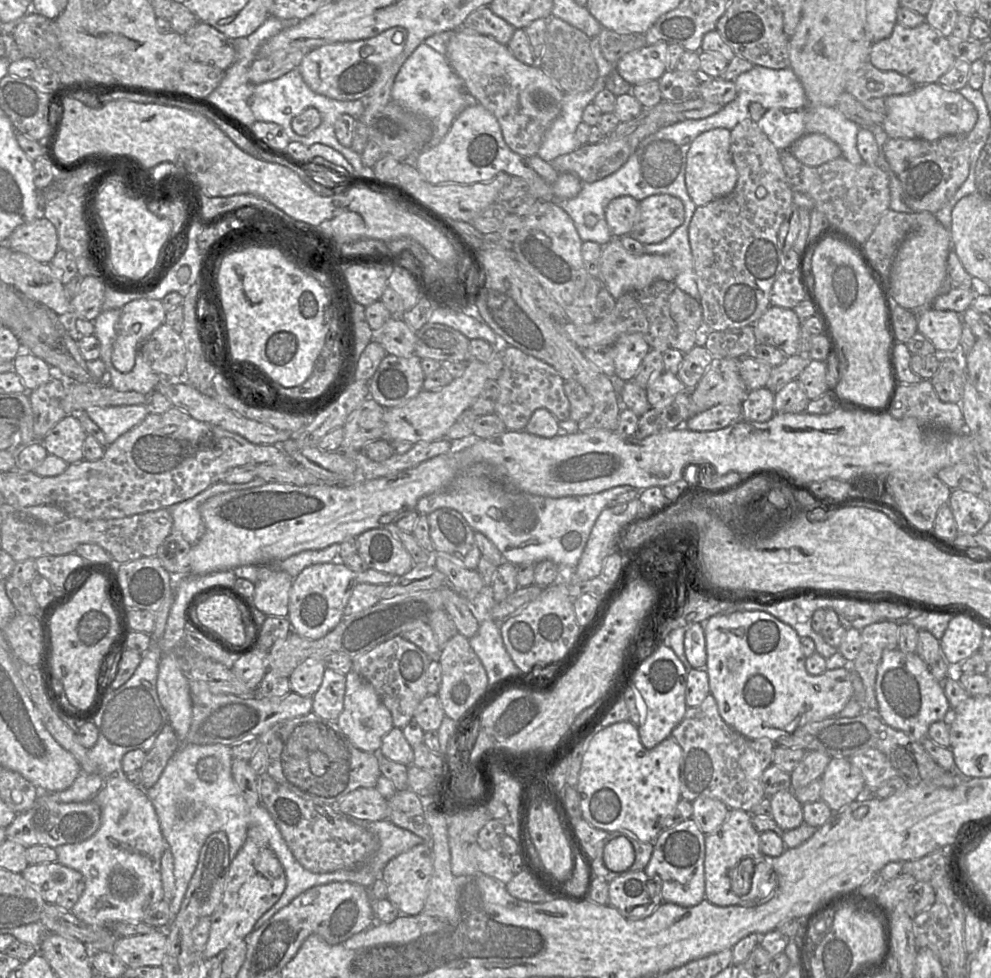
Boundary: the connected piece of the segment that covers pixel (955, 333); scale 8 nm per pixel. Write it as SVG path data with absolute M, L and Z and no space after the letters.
M932 307L917 312L918 332L928 338L941 352L956 352L960 346L964 324L959 313L935 310Z

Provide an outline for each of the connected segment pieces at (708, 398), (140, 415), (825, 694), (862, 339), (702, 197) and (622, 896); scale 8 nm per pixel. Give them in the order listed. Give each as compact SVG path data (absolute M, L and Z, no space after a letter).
M714 358L691 392L692 415L718 404L742 403L748 389L739 374L738 360Z
M143 404L96 407L86 412L103 431L108 445L141 423L149 414Z
M736 611L718 614L700 624L705 634L705 670L709 678L710 695L714 697L719 714L726 724L748 739L775 742L808 723L836 716L854 698L851 675L847 668L827 669L819 675L809 674L797 632L767 612Z
M831 238L825 239L812 255L805 257L804 270L837 344L839 378L836 392L846 402L854 401L870 408L890 408L897 391L890 362L894 337L878 280L850 248Z
M715 128L698 135L687 153L685 184L687 192L696 206L730 194L735 188L738 174L730 152L730 130Z
M643 870L609 882L609 905L629 919L649 917L662 902L660 885L649 879Z

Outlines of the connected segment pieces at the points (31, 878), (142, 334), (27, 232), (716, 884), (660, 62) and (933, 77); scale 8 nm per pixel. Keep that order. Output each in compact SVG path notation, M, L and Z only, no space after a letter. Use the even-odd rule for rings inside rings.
M58 862L28 865L21 874L47 904L54 904L59 896L83 879L81 873Z
M139 298L120 309L119 335L111 355L113 366L130 372L141 343L165 321L166 310L160 300Z
M43 216L16 228L6 244L15 251L47 264L60 249L55 226Z
M729 809L725 821L712 833L705 836L705 900L720 906L742 906L742 907L755 907L761 904L761 900L765 898L765 893L759 894L758 890L761 887L765 889L762 882L753 883L748 894L739 897L732 889L731 879L729 873L745 858L761 859L764 858L760 851L760 833L756 831L751 821L751 814L741 809Z
M668 43L646 45L622 56L614 69L632 86L658 80L666 71Z
M927 22L916 27L896 24L888 38L872 44L869 55L869 62L876 68L898 72L911 79L917 86L937 83L956 59L948 38Z

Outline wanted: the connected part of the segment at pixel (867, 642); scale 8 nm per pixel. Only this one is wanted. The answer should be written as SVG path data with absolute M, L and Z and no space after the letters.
M887 619L870 624L861 630L861 640L862 643L860 652L856 659L853 662L850 662L850 668L852 668L860 676L863 682L868 697L869 708L877 709L874 690L877 667L885 650L898 649L899 625Z

